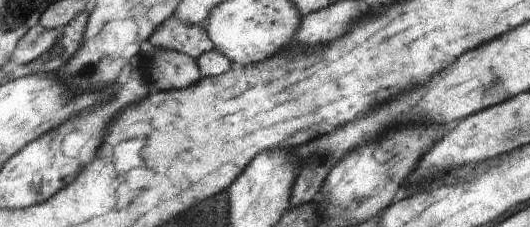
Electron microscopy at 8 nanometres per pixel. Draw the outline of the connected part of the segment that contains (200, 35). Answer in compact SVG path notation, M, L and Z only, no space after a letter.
M171 17L150 37L149 43L156 49L175 50L197 59L202 53L214 49L204 25L193 25Z

